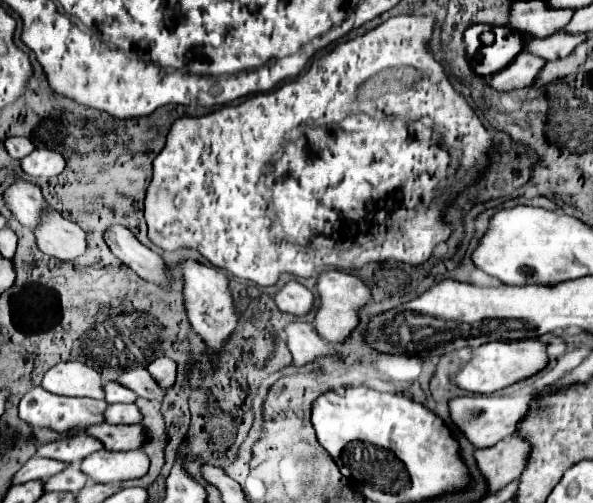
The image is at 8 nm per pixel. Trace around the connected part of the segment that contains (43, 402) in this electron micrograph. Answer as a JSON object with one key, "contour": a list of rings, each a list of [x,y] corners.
{"contour":[[[30,387],[26,395],[20,399],[18,405],[18,415],[22,421],[26,421],[32,427],[50,427],[54,431],[68,431],[74,425],[96,425],[102,423],[104,409],[108,407],[106,401],[96,401],[96,399],[86,399],[86,397],[62,397],[54,395],[42,387]]]}

